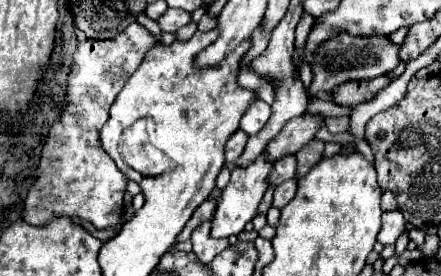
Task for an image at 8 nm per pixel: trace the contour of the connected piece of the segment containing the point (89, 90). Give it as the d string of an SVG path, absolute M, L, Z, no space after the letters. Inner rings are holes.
M138 22L130 24L124 32L120 32L116 38L112 38L112 60L106 56L104 50L106 40L84 40L78 44L72 60L72 70L68 76L68 96L66 96L66 108L58 122L52 124L48 132L48 140L42 150L40 166L38 166L38 178L34 186L28 192L28 198L24 202L24 220L28 224L40 226L48 224L50 220L58 216L78 216L88 222L92 222L98 230L104 228L120 228L122 226L122 212L124 212L124 194L126 194L126 182L128 178L118 170L118 166L112 162L112 158L106 154L100 142L100 128L106 124L110 116L110 106L114 98L120 94L128 78L136 72L136 68L142 64L146 52L156 44L154 36L140 26Z

